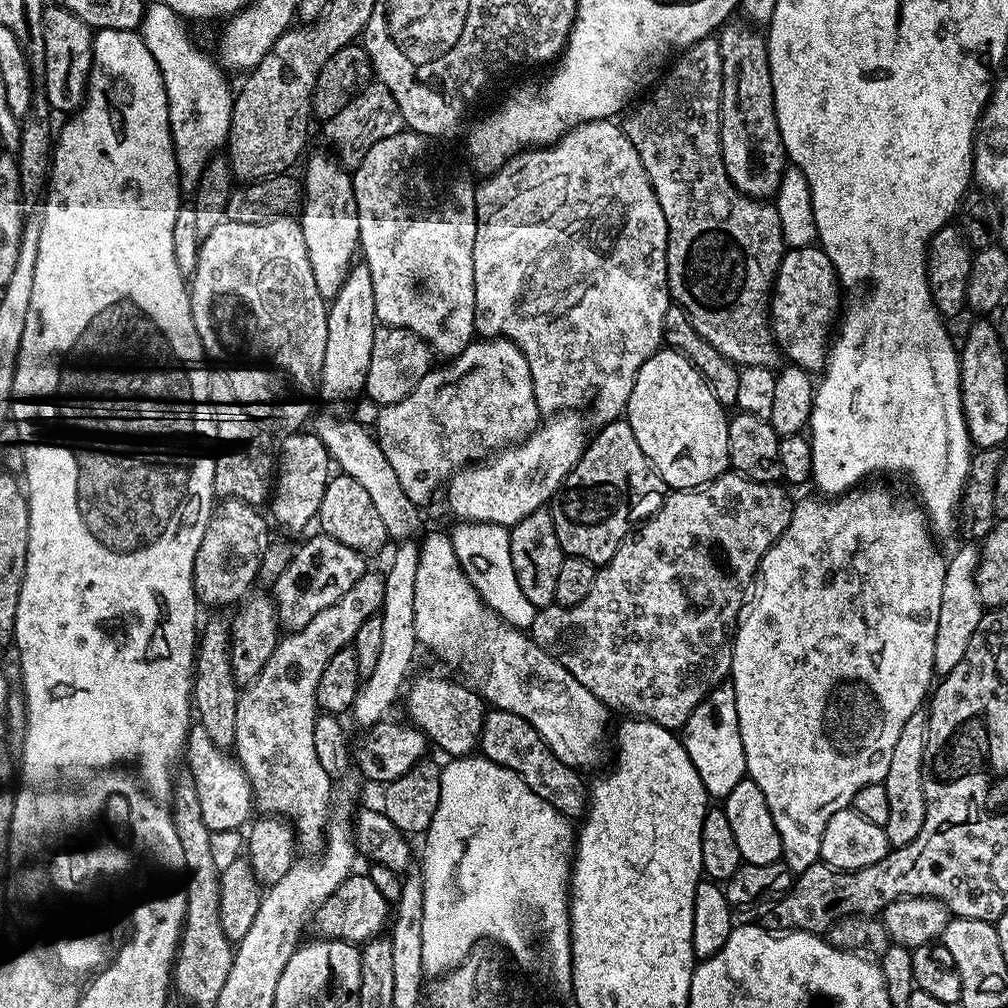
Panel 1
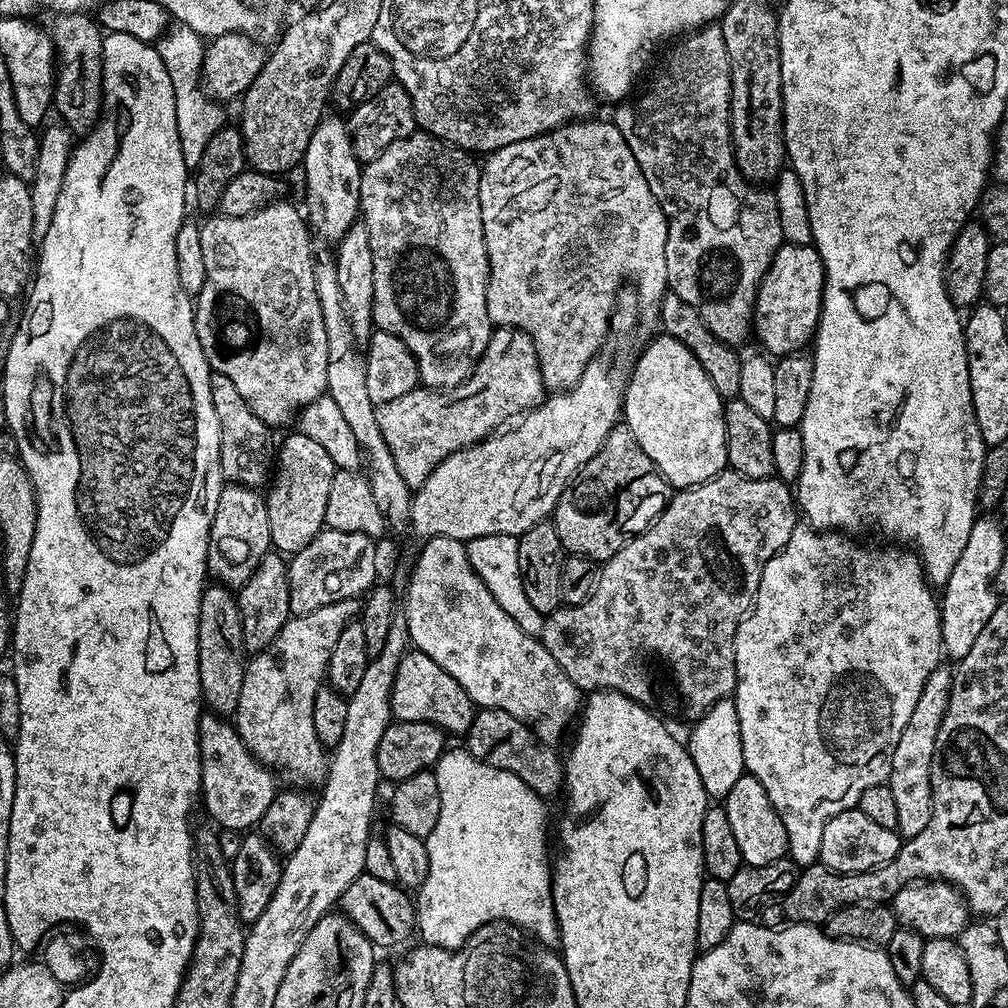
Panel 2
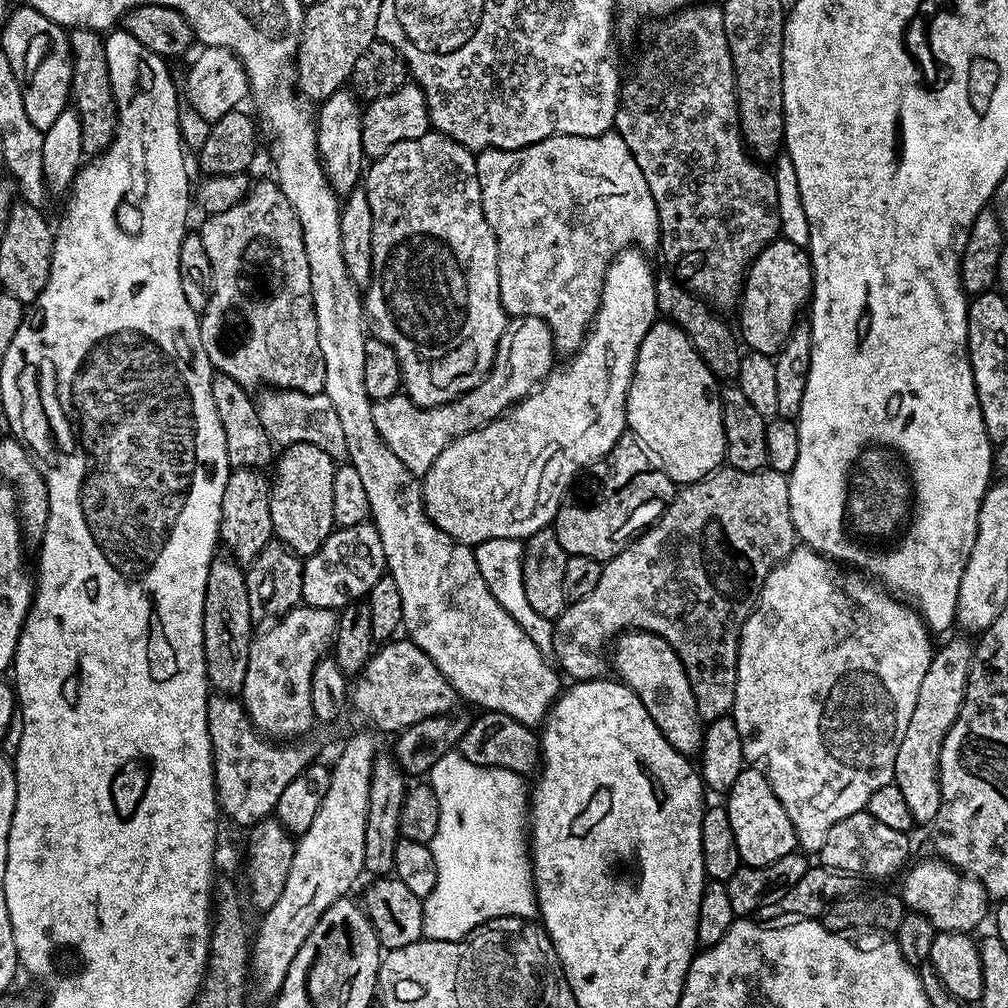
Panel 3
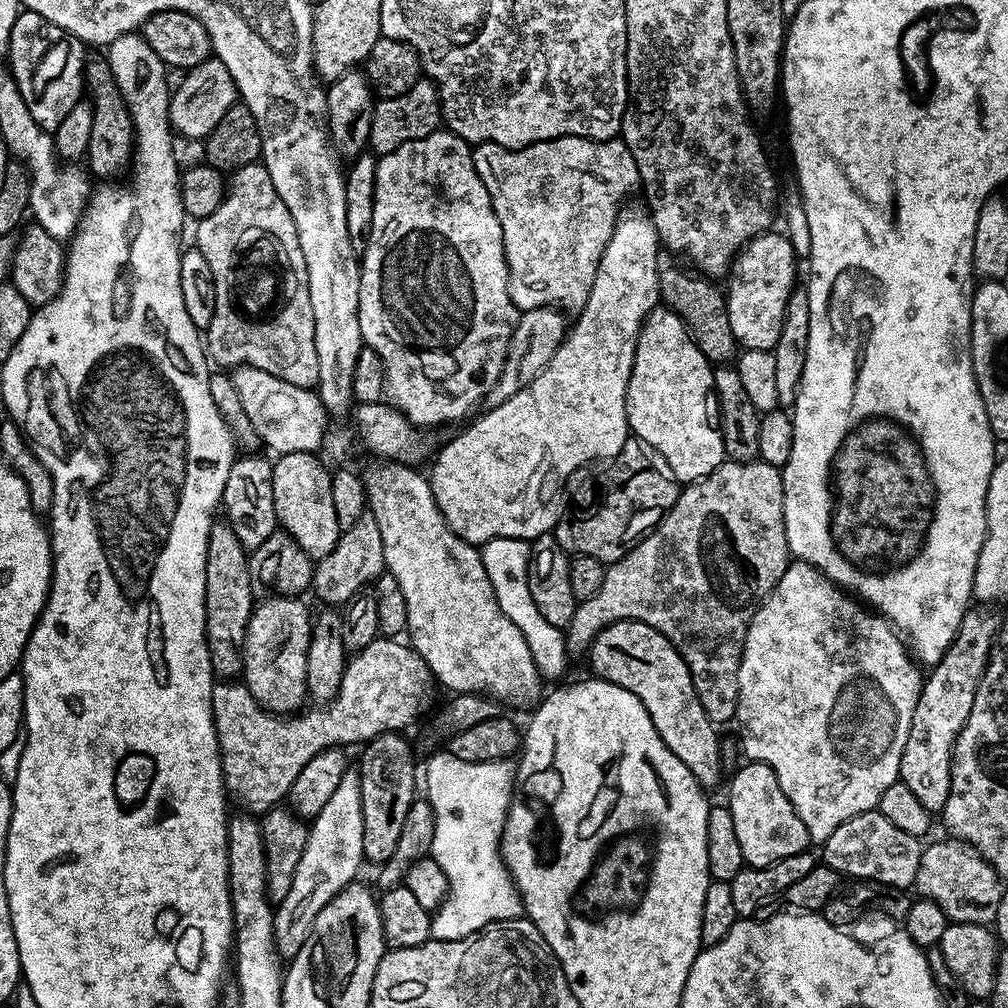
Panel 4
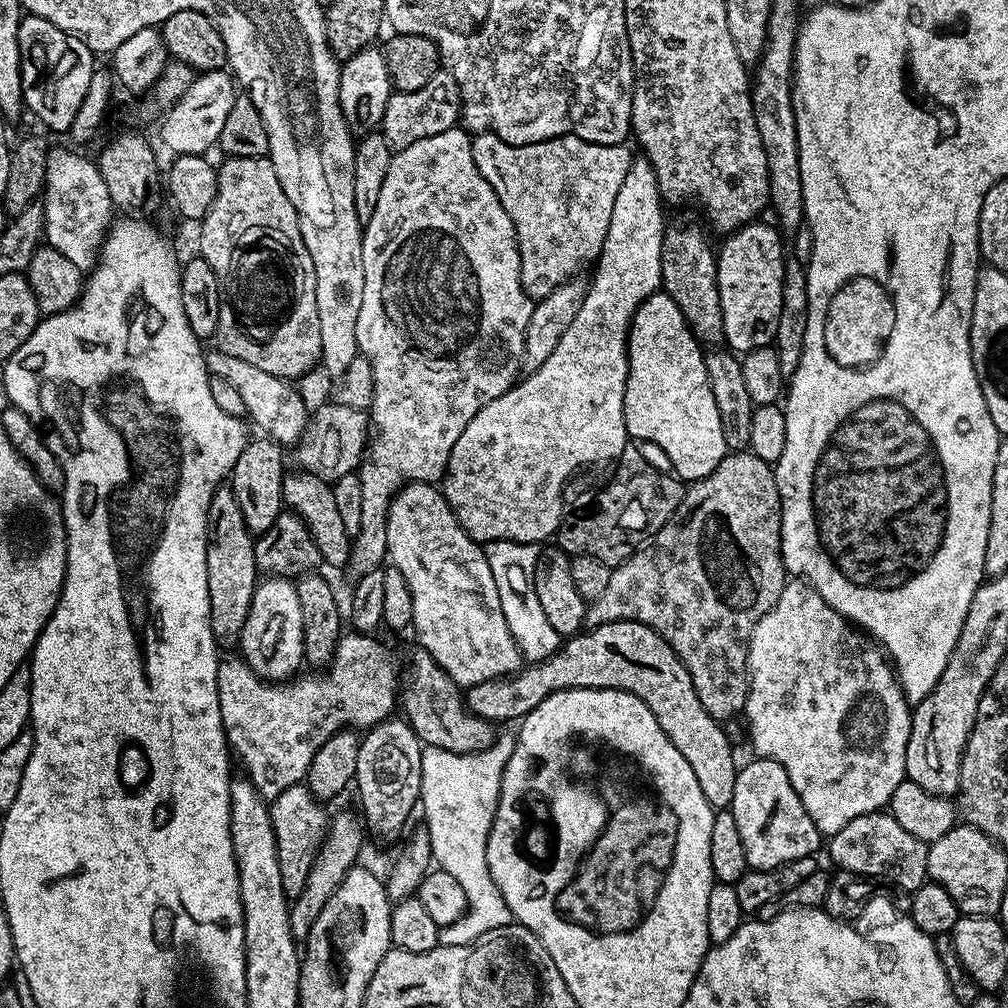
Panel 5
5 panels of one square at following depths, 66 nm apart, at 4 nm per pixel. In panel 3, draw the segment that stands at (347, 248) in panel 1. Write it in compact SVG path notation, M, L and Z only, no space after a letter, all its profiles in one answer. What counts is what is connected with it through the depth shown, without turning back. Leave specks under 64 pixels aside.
M348 90L330 94L318 108L316 149L330 186L341 198L346 197L358 187L366 172L366 157L362 146L363 121L361 101Z

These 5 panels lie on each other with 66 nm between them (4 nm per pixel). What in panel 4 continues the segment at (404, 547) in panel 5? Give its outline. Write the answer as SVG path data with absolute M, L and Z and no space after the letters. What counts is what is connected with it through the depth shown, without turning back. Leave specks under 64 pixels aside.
M404 462L380 463L384 464L363 469L364 488L368 491L368 508L382 533L384 567L398 580L406 598L406 636L411 647L427 662L433 677L449 688L449 693L474 692L491 696L504 706L513 704L516 708L531 709L539 705L542 699L540 667L530 654L530 646L522 630L518 630L518 626L502 614L502 606L498 606L498 598L484 569L483 555L450 530L434 500L432 485L425 473L423 476L415 472Z

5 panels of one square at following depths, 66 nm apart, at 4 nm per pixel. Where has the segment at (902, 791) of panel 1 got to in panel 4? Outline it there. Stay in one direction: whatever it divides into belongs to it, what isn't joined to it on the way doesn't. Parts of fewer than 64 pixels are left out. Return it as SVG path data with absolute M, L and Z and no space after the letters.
M969 607L958 626L958 634L952 639L952 645L944 651L937 664L931 665L929 672L932 673L929 676L927 673L923 681L910 734L902 750L899 783L910 786L914 798L926 806L929 814L943 813L946 798L950 798L952 747L966 718L970 718L976 687L988 665L988 656L1000 630L1001 617L996 617L988 608L991 607Z

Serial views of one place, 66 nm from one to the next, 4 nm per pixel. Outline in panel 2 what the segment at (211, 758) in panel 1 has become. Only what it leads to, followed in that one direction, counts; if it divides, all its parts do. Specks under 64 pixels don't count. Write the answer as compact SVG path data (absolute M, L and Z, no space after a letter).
M210 710L203 711L199 720L199 750L202 766L200 796L209 816L215 821L212 822L219 829L241 832L259 825L276 793L275 773L249 751L231 721Z

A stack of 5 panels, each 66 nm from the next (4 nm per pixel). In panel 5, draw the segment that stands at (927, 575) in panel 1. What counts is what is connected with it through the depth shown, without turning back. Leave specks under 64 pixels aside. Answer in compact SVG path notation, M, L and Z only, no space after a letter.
M792 578L785 583L778 602L754 626L752 637L748 640L748 701L744 703L743 719L748 719L748 736L752 739L752 748L757 757L778 762L786 770L790 778L790 786L794 786L794 794L806 806L806 814L820 831L821 837L831 838L835 832L842 830L846 822L858 818L867 812L879 812L888 803L888 799L898 790L898 786L906 779L906 746L912 729L913 709L908 708L908 700L896 681L897 673L892 673L893 665L883 647L873 640L867 632L853 626L845 620L844 615L835 612L811 584L800 578Z

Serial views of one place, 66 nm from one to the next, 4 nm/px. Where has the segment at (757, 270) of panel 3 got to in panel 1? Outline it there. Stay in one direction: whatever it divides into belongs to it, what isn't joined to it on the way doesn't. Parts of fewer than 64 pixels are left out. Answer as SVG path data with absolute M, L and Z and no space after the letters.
M819 246L806 248L788 248L785 251L776 281L772 284L772 298L770 301L770 323L772 335L775 336L777 345L785 357L788 356L797 368L804 368L810 374L816 374L823 369L828 359L830 347L830 333L838 320L838 313L842 308L842 289L836 279L836 271Z

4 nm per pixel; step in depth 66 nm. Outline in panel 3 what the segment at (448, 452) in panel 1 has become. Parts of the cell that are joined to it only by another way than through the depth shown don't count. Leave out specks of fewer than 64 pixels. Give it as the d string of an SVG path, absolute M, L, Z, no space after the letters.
M518 316L509 319L508 328L498 342L498 350L492 368L488 371L488 377L474 390L462 394L449 404L439 404L433 408L419 408L406 394L382 398L372 405L374 426L378 426L378 434L384 439L386 446L390 446L390 450L394 450L398 458L402 458L404 465L418 478L423 477L424 473L430 470L434 458L438 458L438 454L442 454L442 450L450 446L452 440L457 440L459 436L465 436L468 432L484 428L492 421L500 419L509 408L525 400L531 392L535 392L543 384L544 379L550 375L554 367L552 356L556 355L552 331L546 321L537 316Z

